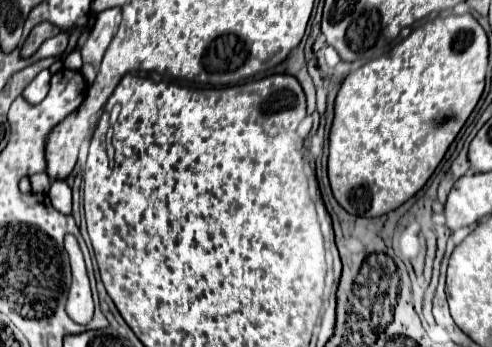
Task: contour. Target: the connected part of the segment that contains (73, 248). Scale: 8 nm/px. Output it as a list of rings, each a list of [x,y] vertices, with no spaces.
[[[71,234],[65,236],[63,246],[69,253],[71,269],[73,269],[73,285],[67,299],[67,313],[73,321],[85,325],[93,317],[93,299],[91,299],[91,287],[85,271],[83,253],[77,239]]]

